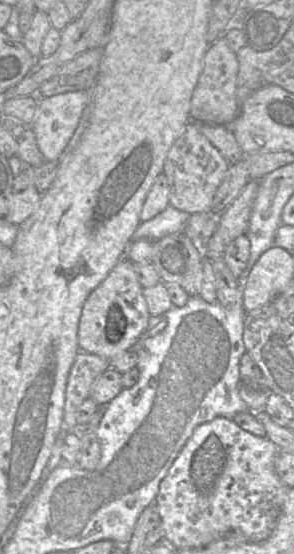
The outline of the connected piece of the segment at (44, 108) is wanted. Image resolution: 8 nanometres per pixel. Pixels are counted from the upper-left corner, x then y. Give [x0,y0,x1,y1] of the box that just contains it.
[26,90,88,162]

